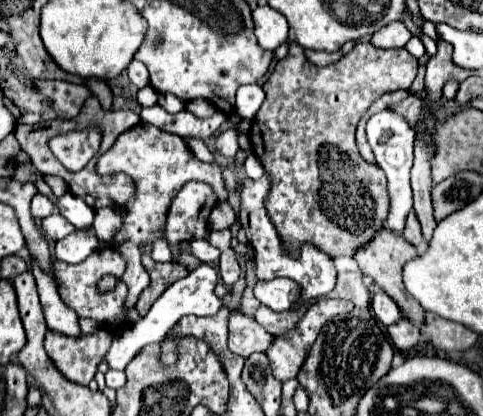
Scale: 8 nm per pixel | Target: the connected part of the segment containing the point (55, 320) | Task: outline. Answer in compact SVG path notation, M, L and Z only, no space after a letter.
M31 256L31 262L33 262L31 270L33 270L35 280L37 280L39 298L41 298L41 306L43 306L43 314L45 314L47 326L51 330L57 330L57 332L67 334L67 336L81 334L79 316L75 314L75 310L71 310L69 306L65 306L63 300L59 298L57 284L55 284L55 278L51 276L51 272L43 270L39 266L39 262L35 262L33 256Z

